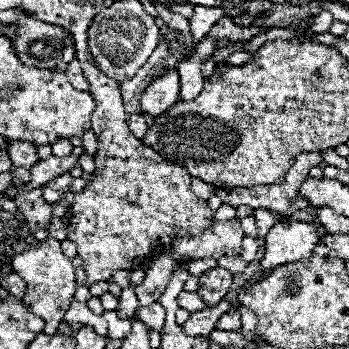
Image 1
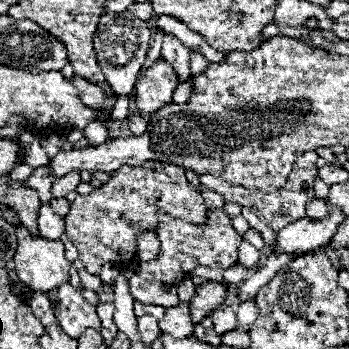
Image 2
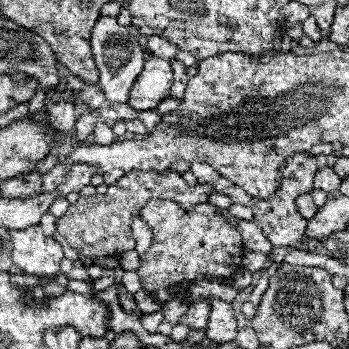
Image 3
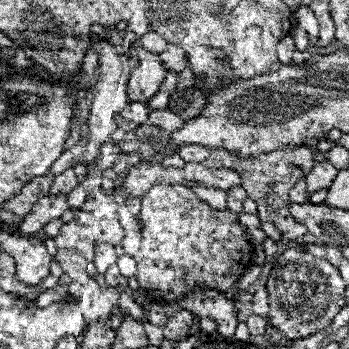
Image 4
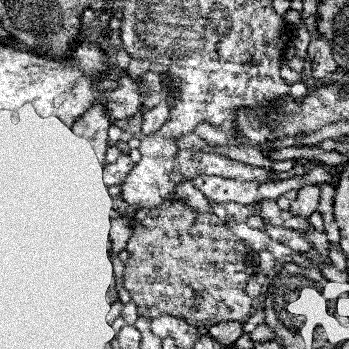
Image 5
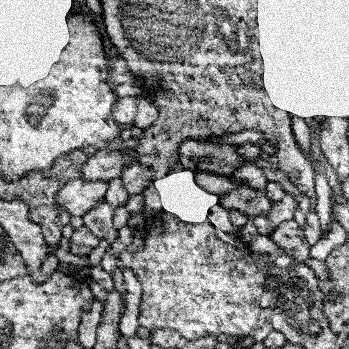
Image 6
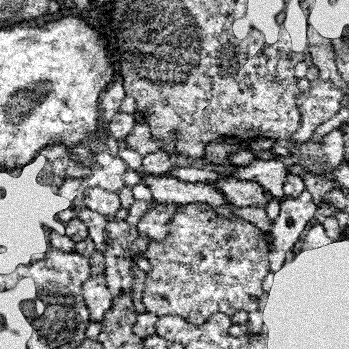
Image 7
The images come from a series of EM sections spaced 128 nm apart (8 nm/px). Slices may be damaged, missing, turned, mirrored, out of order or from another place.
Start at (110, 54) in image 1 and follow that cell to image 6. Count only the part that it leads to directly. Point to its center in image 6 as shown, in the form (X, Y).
(100, 221)

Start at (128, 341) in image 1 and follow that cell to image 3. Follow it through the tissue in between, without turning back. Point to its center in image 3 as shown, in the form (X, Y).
(151, 322)

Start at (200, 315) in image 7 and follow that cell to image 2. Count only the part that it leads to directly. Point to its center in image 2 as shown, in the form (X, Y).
(215, 244)

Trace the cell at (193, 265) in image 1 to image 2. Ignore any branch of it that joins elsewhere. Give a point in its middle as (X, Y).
(201, 274)

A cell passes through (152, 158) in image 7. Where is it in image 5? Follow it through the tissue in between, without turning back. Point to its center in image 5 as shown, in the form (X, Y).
(114, 174)

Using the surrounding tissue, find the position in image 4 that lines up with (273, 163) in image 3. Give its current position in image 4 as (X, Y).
(275, 151)

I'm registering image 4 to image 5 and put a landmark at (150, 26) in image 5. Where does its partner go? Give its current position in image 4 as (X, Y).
(152, 14)

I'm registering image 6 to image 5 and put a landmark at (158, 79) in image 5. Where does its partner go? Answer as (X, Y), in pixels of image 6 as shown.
(150, 72)

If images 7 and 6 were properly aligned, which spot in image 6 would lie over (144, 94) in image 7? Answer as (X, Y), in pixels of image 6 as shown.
(149, 77)

